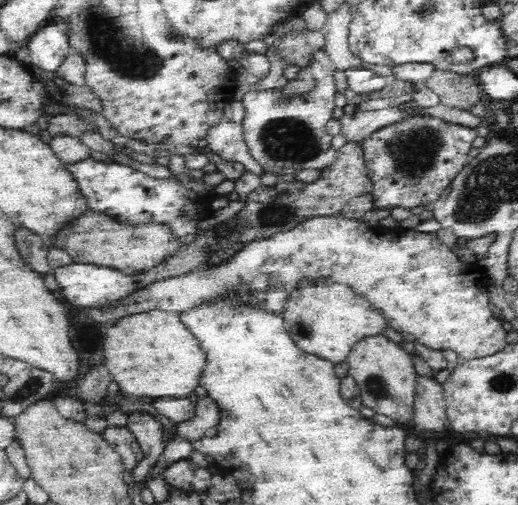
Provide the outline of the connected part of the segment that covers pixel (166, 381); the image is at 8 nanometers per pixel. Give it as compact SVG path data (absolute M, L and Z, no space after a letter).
M162 309L130 313L130 316L124 316L114 326L110 326L104 338L104 360L112 381L117 382L120 392L130 398L189 398L200 384L200 374L206 365L203 350L198 346L195 336L186 330L186 326L179 319L179 313Z

